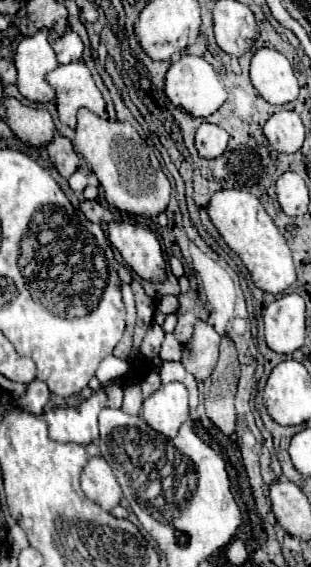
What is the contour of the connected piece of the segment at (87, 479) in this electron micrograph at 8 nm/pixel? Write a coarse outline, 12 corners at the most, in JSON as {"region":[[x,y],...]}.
{"region":[[89,459],[81,489],[105,511],[123,497],[111,465]]}

